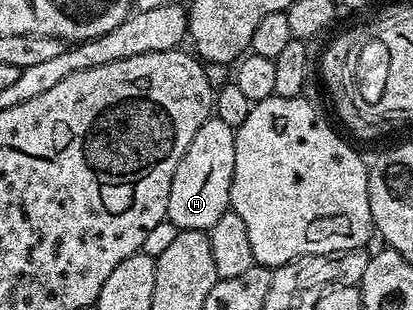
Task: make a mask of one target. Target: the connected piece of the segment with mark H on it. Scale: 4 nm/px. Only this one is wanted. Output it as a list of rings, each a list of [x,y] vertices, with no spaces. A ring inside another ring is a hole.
[[[217,116],[207,118],[200,128],[196,128],[196,136],[192,136],[192,144],[188,144],[184,156],[180,156],[180,164],[176,164],[176,176],[172,176],[165,221],[179,230],[208,232],[212,224],[216,224],[216,220],[220,220],[220,216],[230,209],[232,172],[236,164],[235,133]]]

